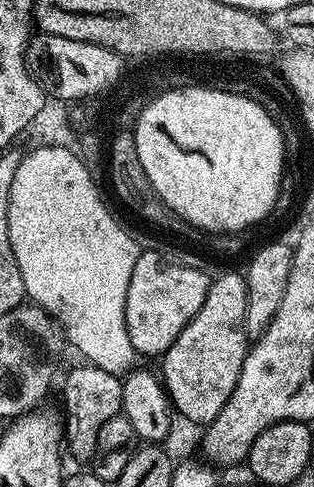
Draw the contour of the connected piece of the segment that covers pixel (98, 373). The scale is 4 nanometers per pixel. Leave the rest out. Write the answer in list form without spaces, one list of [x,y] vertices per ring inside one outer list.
[[[79,363],[79,366],[63,381],[63,405],[67,408],[65,413],[65,449],[72,453],[77,460],[89,463],[97,451],[97,437],[105,423],[123,412],[123,382],[120,378],[109,375],[109,371],[101,371],[96,365]]]

